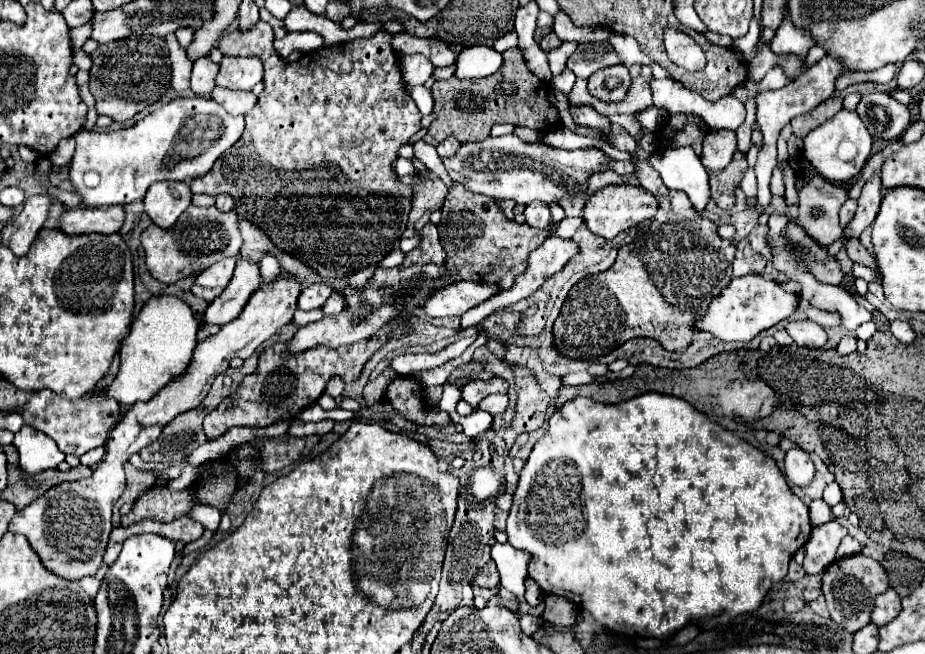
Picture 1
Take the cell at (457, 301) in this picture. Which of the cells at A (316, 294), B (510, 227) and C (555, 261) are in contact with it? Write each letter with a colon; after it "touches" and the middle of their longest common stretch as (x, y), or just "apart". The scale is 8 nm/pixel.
A: apart
B: touches (473, 281)
C: touches (481, 302)

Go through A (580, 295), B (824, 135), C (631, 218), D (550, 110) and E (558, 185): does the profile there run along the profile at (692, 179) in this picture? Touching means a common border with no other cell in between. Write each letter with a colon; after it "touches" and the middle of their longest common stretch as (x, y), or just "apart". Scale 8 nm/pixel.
A: touches (671, 188)
B: apart
C: apart
D: apart
E: apart

